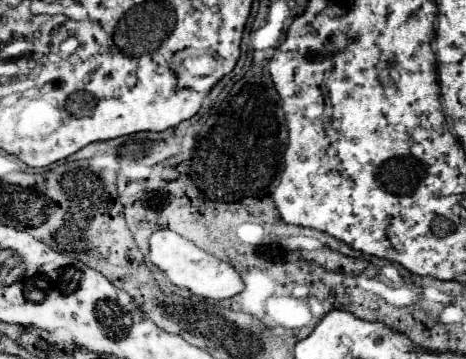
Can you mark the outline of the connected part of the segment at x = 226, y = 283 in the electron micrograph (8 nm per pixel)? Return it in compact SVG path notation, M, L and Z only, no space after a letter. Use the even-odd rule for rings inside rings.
M168 229L152 233L150 247L148 247L148 259L150 259L150 268L155 274L166 275L172 285L188 289L194 295L204 297L204 299L212 299L212 301L228 299L228 297L238 295L244 289L244 283L232 265L208 255L206 251L198 249L192 241Z

